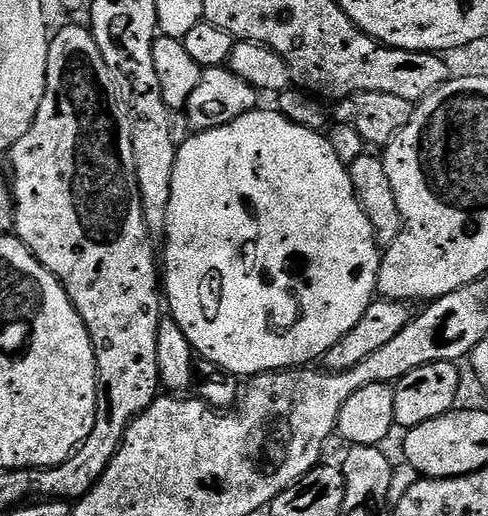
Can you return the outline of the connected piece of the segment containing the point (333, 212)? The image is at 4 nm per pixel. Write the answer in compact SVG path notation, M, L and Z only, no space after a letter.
M260 107L252 113L241 115L225 127L204 133L192 132L187 142L182 142L173 167L173 195L167 216L167 254L161 257L161 277L165 282L165 305L169 316L185 331L185 339L195 348L196 354L224 374L234 374L239 379L258 377L260 373L274 373L281 369L298 369L318 362L341 339L357 327L361 315L376 300L379 287L381 246L375 240L373 223L361 207L359 197L351 182L351 170L333 151L330 140L322 132L299 126L274 108Z

